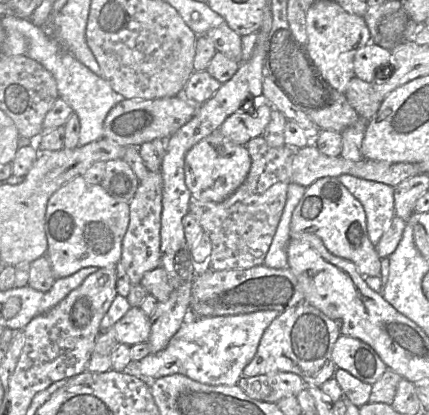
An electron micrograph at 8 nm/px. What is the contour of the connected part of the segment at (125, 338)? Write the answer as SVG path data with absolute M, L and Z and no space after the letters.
M130 307L127 313L112 327L107 329L119 344L132 346L148 341L150 336L150 320L139 307Z

